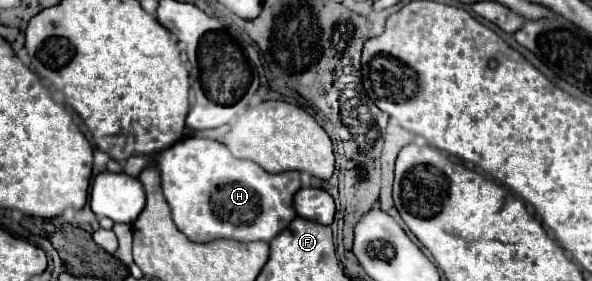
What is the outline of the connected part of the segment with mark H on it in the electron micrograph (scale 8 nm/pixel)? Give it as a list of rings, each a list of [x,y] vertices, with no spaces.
[[[205,138],[179,140],[175,142],[175,146],[163,150],[157,156],[157,168],[161,172],[163,194],[171,206],[173,222],[193,242],[211,242],[215,238],[231,238],[239,242],[269,242],[297,216],[293,208],[293,196],[301,188],[299,172],[269,174],[255,162],[233,158],[233,154],[221,142]]]

